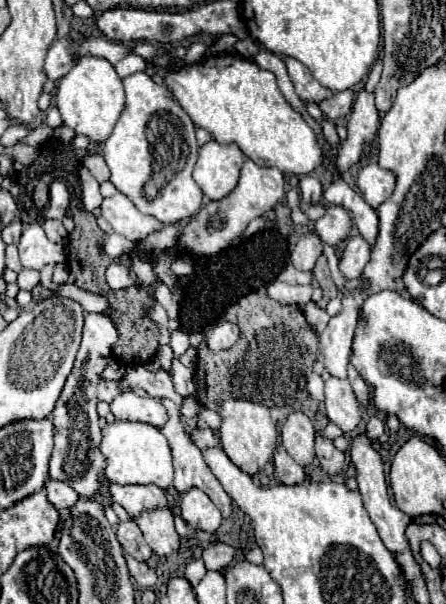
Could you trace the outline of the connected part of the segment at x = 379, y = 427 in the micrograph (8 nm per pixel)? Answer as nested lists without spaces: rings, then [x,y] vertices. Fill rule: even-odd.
[[[377,412],[375,416],[371,416],[367,420],[367,426],[365,426],[365,432],[369,434],[371,440],[377,440],[381,434],[385,433],[385,414],[383,412]]]

